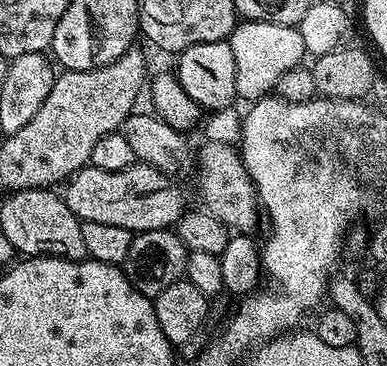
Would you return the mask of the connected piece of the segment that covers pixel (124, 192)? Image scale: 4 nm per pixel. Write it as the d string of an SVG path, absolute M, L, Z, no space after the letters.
M136 161L134 166L117 172L88 164L76 170L66 183L67 206L82 223L117 224L117 228L132 232L169 230L178 227L189 206L183 199L182 188L171 177L170 173L158 170L148 162Z

